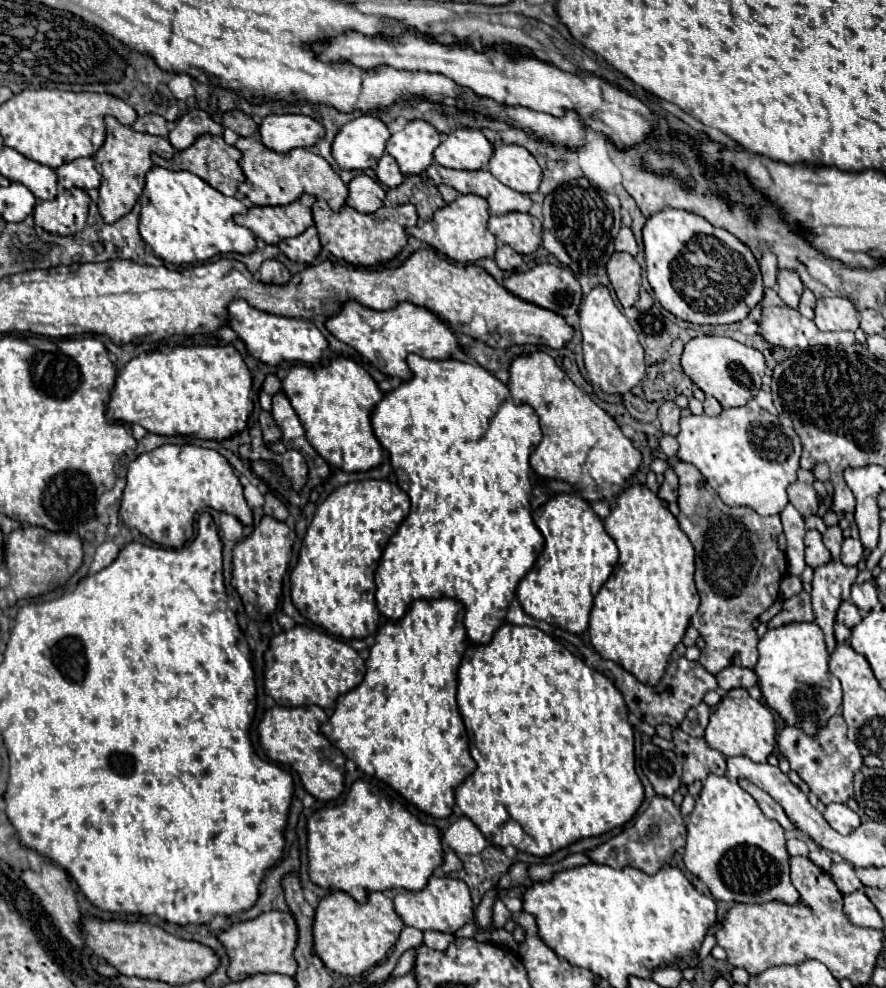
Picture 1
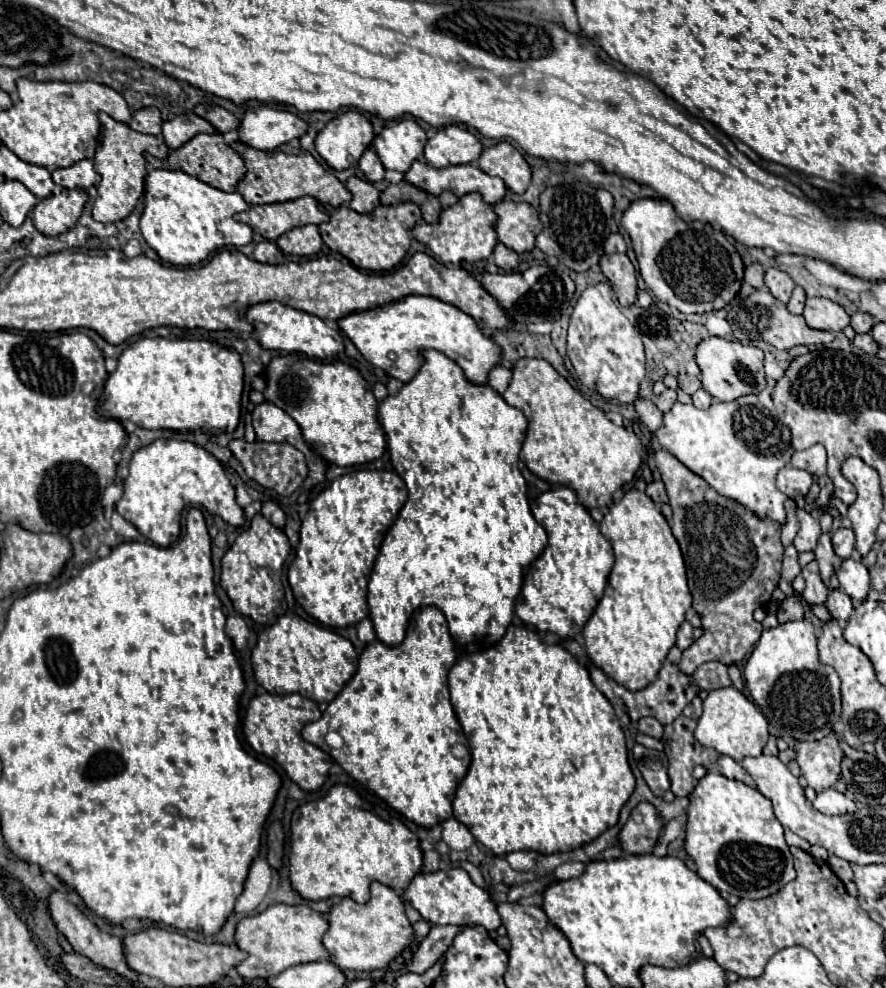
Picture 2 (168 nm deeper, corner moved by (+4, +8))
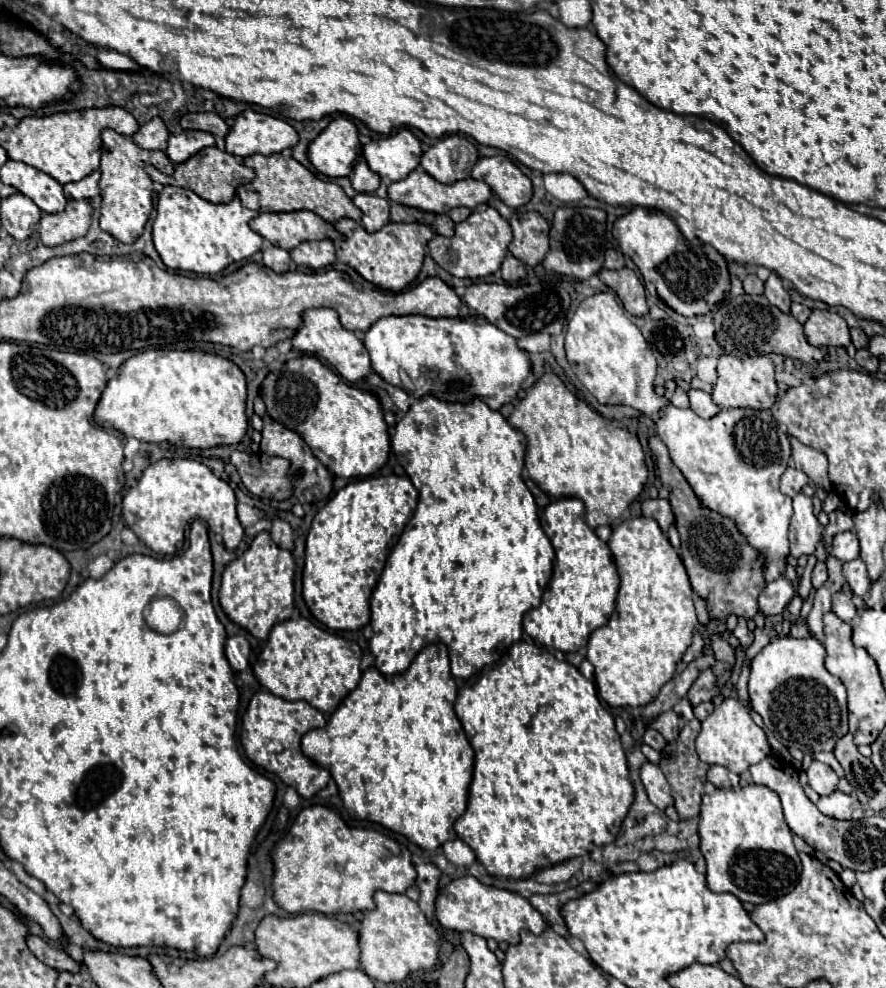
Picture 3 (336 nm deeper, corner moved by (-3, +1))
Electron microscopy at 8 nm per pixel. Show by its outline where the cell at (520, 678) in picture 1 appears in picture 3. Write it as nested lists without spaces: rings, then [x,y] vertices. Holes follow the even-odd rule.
[[[517,641],[505,663],[463,681],[455,713],[475,749],[467,811],[455,821],[455,833],[475,851],[489,875],[527,879],[545,865],[589,855],[615,841],[635,799],[635,787],[613,715],[599,701],[595,685],[577,667],[559,661],[547,649]]]

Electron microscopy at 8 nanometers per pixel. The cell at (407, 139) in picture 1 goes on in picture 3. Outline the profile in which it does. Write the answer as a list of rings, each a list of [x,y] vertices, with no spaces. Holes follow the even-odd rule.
[[[399,129],[363,147],[363,159],[367,165],[391,181],[401,181],[415,167],[419,167],[421,155],[421,141],[409,129]]]

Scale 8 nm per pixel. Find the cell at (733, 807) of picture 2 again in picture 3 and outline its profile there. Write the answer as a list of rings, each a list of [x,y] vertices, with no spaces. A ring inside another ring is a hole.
[[[745,785],[741,789],[715,789],[703,795],[699,837],[707,863],[707,887],[715,893],[731,893],[739,901],[759,905],[787,895],[801,877],[793,833],[783,819],[777,793],[767,787]]]

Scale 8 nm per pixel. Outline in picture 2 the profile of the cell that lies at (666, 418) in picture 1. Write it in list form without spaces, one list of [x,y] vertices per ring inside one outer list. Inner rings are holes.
[[[666,388],[660,396],[654,396],[654,404],[662,410],[662,412],[668,412],[676,402],[676,390],[670,390]]]

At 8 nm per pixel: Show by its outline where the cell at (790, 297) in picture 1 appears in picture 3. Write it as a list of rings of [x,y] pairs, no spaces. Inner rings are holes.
[[[775,273],[769,275],[769,279],[765,281],[765,297],[769,299],[769,303],[773,303],[775,307],[779,307],[783,313],[789,313],[791,307],[791,295],[783,285],[783,279]]]

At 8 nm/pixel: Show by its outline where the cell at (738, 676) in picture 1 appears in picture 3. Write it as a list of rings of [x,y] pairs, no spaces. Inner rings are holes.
[[[711,669],[703,671],[697,681],[691,685],[689,693],[687,693],[687,699],[691,701],[691,705],[699,705],[703,701],[713,701],[715,697],[721,695],[721,687],[715,685],[717,683],[717,677]]]

